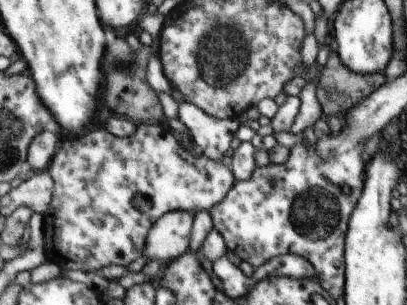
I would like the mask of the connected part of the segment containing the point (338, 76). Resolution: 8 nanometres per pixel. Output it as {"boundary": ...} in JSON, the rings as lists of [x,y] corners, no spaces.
{"boundary":[[[329,52],[329,58],[321,66],[321,72],[317,78],[317,88],[321,90],[317,94],[317,100],[321,106],[323,120],[331,116],[331,108],[327,108],[327,100],[337,108],[337,112],[341,110],[343,114],[347,112],[351,104],[361,102],[363,98],[367,98],[373,90],[377,90],[383,84],[387,84],[385,74],[381,72],[379,74],[355,74],[339,62],[337,52]]]}

